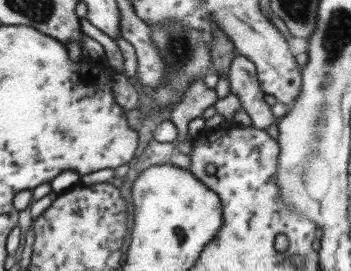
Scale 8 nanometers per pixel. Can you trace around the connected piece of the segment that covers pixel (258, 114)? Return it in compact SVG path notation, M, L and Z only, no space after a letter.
M237 52L232 59L228 80L231 93L241 100L241 107L246 110L252 125L262 130L277 126L280 118L272 113L272 106L266 100L266 94L260 87L254 62Z

